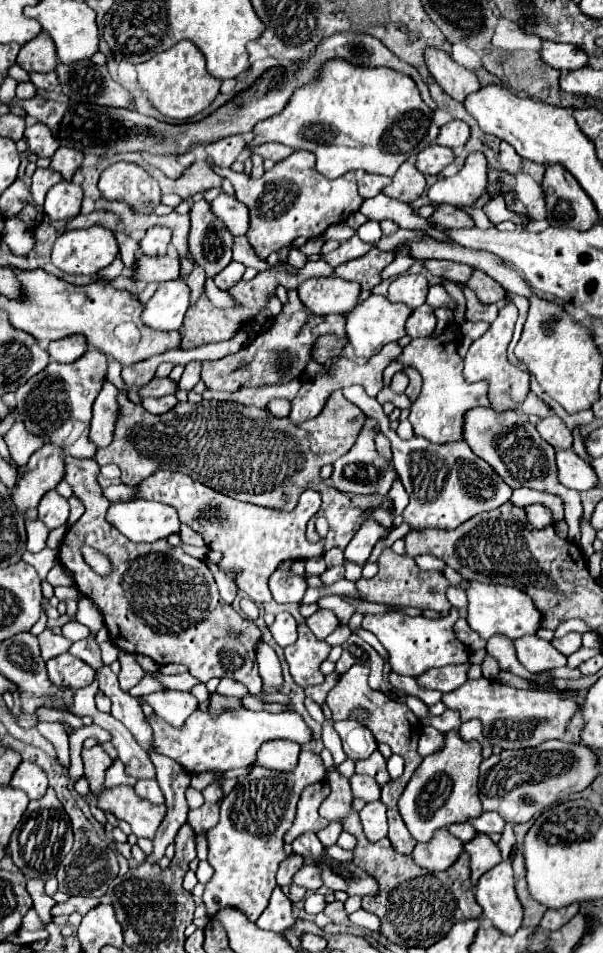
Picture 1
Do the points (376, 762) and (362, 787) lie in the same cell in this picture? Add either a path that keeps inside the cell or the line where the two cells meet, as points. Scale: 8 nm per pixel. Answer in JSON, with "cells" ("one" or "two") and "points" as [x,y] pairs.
{"cells":"two","points":[[356,772],[361,775],[368,775],[373,777],[373,779],[375,779],[375,781],[380,786],[382,786]]}

